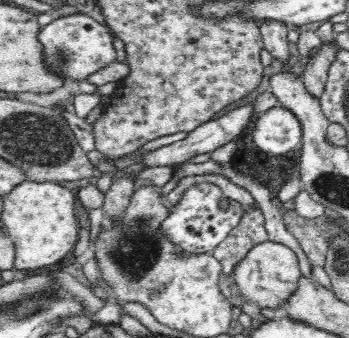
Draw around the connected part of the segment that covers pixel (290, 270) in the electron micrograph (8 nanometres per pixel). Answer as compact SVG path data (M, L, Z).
M268 240L252 247L246 257L236 265L232 276L244 300L258 305L260 309L274 309L279 313L296 291L299 279L303 276L299 267L296 252L292 248Z

